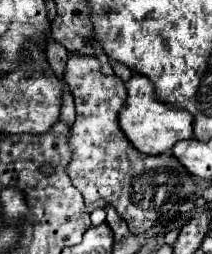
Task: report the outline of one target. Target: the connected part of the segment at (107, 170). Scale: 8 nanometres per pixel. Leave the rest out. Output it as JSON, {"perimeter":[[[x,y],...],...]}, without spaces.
{"perimeter":[[[72,52],[66,62],[64,78],[76,104],[76,122],[70,134],[72,160],[66,172],[72,184],[82,192],[88,212],[112,204],[122,220],[128,222],[130,232],[142,234],[156,224],[158,216],[176,214],[180,204],[196,196],[192,174],[178,164],[172,154],[142,154],[120,130],[118,110],[126,100],[126,88],[116,74],[104,76],[100,74],[100,62],[96,58]]]}

